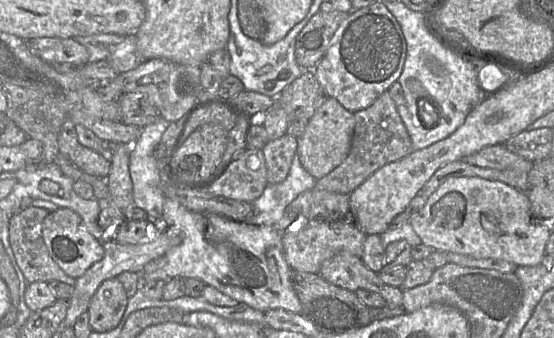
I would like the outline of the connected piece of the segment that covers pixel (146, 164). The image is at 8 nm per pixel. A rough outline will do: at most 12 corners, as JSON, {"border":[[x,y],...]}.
{"border":[[170,122],[144,126],[130,146],[133,202],[160,223],[165,196],[153,151]]}

